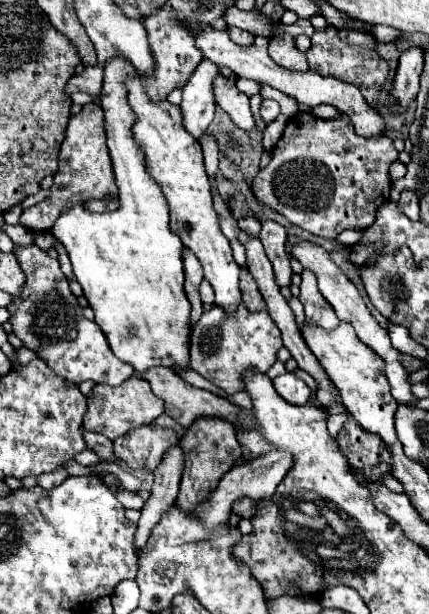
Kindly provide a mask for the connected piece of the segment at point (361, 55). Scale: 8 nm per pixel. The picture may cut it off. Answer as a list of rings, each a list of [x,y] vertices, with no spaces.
[[[328,26],[326,30],[314,32],[312,46],[306,52],[306,60],[310,70],[322,76],[334,76],[334,78],[340,78],[342,82],[354,84],[362,92],[366,102],[370,106],[376,106],[380,98],[380,86],[386,82],[386,76],[388,76],[388,64],[378,56],[376,50],[362,50],[362,46],[346,46],[346,42],[338,38],[336,28]]]

